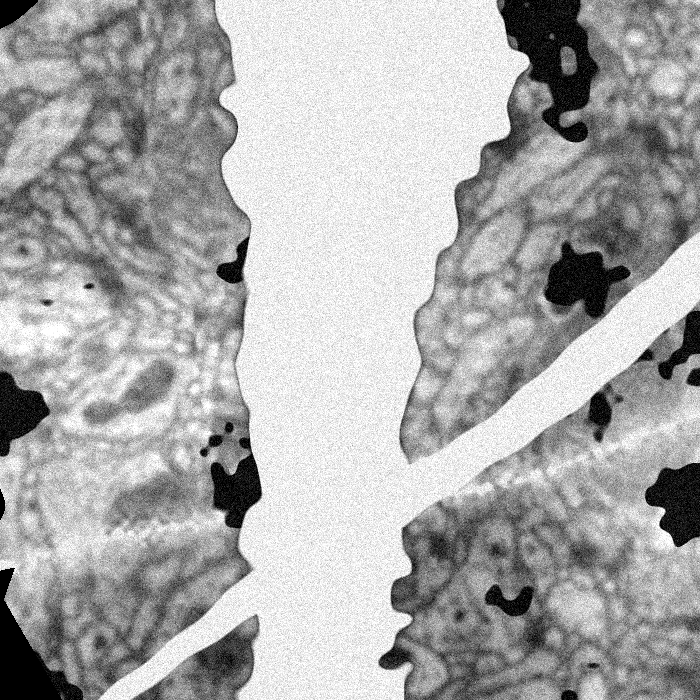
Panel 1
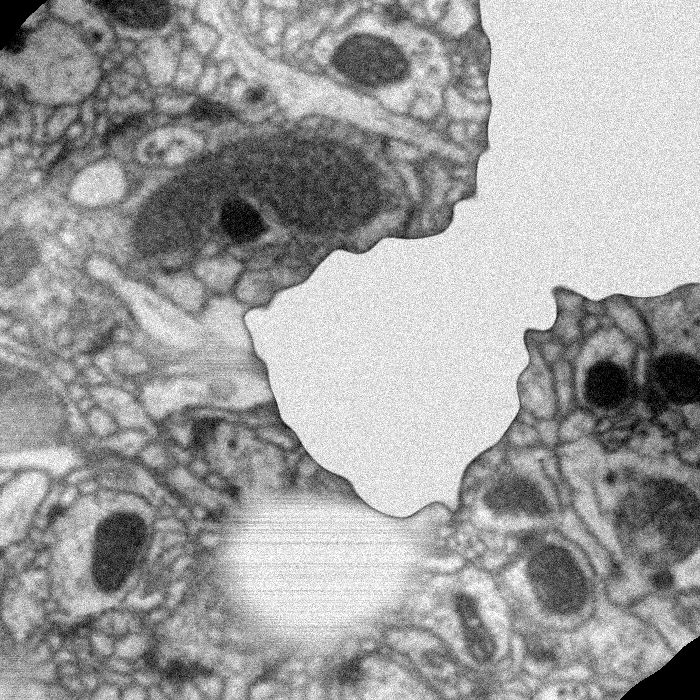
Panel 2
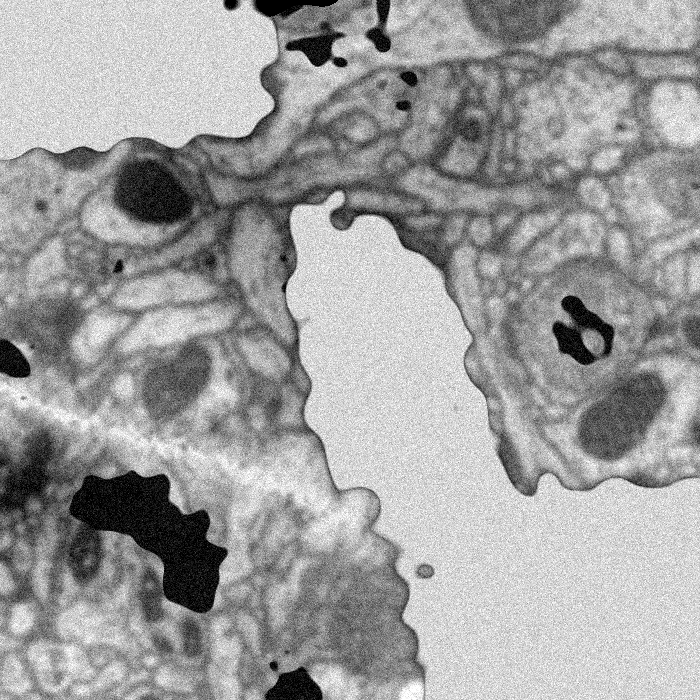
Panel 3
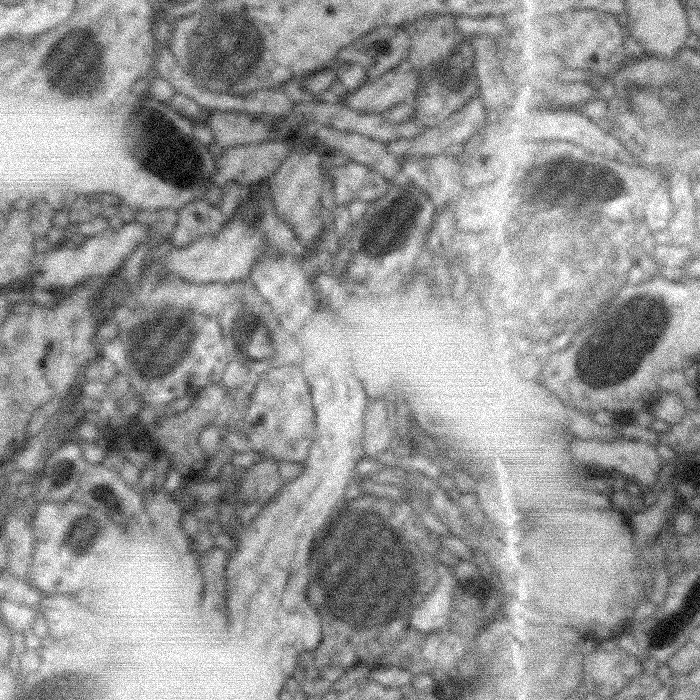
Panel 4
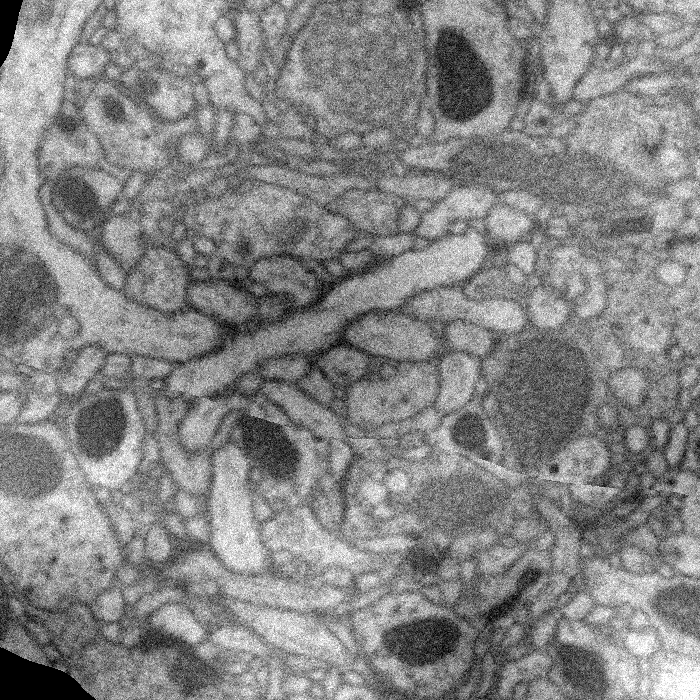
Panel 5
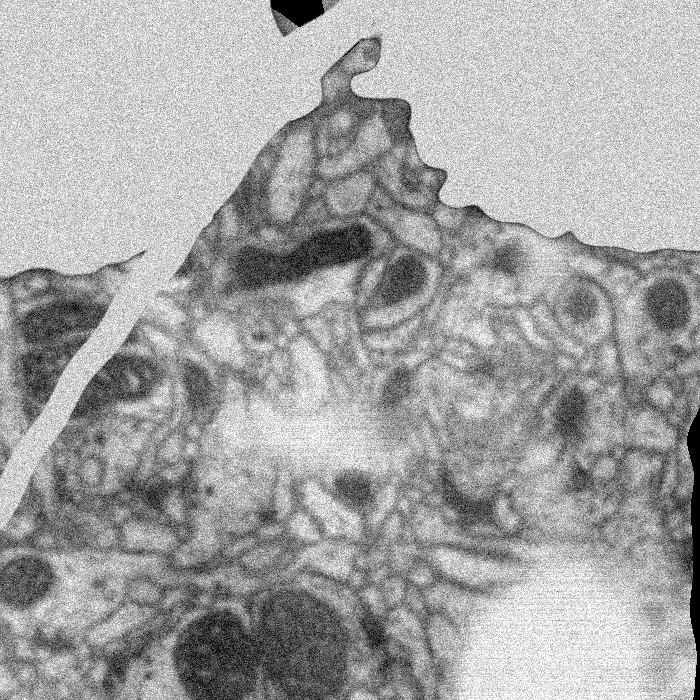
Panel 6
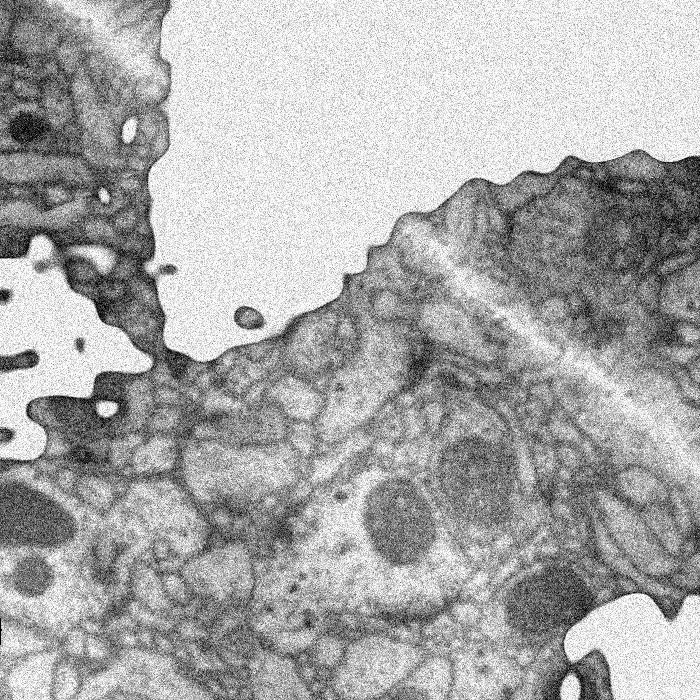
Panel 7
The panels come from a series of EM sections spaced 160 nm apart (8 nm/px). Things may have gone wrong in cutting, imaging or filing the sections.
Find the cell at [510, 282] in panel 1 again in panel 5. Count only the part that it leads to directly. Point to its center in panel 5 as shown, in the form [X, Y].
[391, 391]

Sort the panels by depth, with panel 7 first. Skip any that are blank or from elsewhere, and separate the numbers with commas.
7, 6, 4, 3, 5, 2, 1

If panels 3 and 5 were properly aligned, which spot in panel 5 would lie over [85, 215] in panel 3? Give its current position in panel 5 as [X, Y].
[98, 486]

